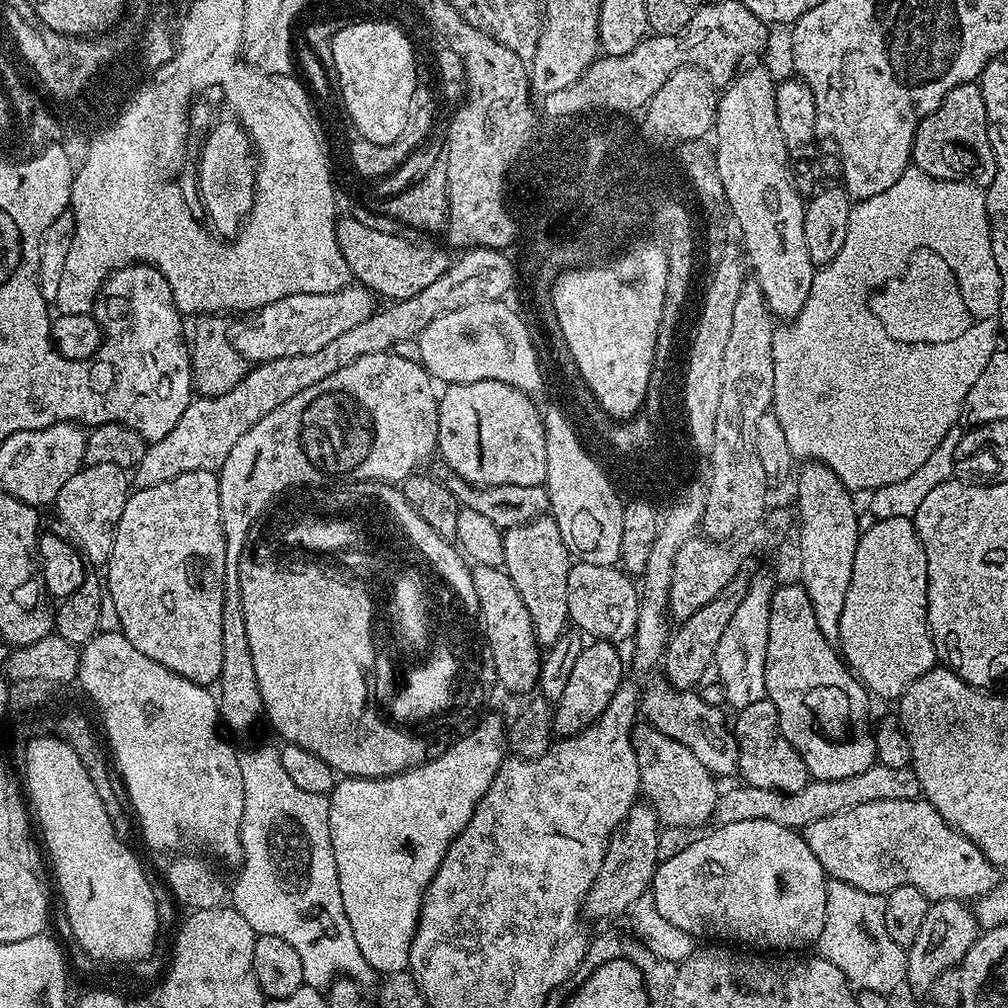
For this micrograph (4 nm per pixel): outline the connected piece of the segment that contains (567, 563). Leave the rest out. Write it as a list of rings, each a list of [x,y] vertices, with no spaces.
[[[548,514],[522,526],[505,528],[503,533],[502,567],[507,572],[510,582],[514,582],[526,610],[530,610],[530,622],[537,642],[541,646],[558,642],[558,638],[570,624],[566,606],[566,578],[573,566],[570,549],[566,546],[566,542],[562,542],[562,534],[555,520]]]

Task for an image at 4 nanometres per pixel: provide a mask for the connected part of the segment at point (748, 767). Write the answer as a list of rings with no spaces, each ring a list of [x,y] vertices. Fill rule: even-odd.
[[[767,698],[758,702],[750,702],[750,706],[739,709],[734,716],[734,731],[736,745],[738,746],[738,776],[743,783],[759,788],[777,788],[780,792],[793,792],[802,790],[810,779],[806,770],[806,762],[786,742],[780,729],[778,710],[774,702]]]

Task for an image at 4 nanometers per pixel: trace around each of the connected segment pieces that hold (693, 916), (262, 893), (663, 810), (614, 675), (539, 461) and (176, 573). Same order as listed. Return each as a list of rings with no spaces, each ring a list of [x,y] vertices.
[[[751,820],[750,822],[730,822],[713,827],[713,832],[708,832],[704,837],[693,839],[690,846],[681,852],[673,851],[669,860],[661,859],[656,865],[656,873],[652,879],[650,895],[654,898],[654,906],[658,906],[658,914],[678,926],[678,930],[686,930],[693,938],[700,936],[717,936],[720,942],[735,942],[740,946],[751,946],[756,950],[804,950],[807,944],[815,945],[822,934],[823,919],[826,915],[826,890],[828,880],[825,877],[818,858],[814,858],[810,846],[806,846],[803,835],[799,831],[778,826],[778,822],[765,820]]]
[[[264,744],[261,748],[254,749],[253,752],[241,751],[239,758],[242,766],[242,790],[244,791],[244,809],[242,810],[242,826],[240,827],[244,862],[239,865],[240,877],[237,878],[236,885],[233,888],[231,885],[230,888],[231,907],[235,908],[238,914],[242,914],[242,918],[246,918],[246,922],[250,922],[250,926],[257,936],[283,938],[285,942],[290,942],[290,946],[294,946],[294,950],[298,950],[298,958],[302,958],[302,974],[307,987],[324,990],[337,978],[351,978],[357,982],[373,979],[372,968],[366,962],[366,958],[362,958],[362,950],[358,950],[358,942],[354,942],[354,930],[350,930],[350,918],[346,918],[346,910],[342,906],[342,890],[338,890],[338,866],[334,866],[334,846],[330,846],[328,796],[310,794],[307,790],[294,786],[294,781],[286,775],[286,769],[282,767],[279,747],[273,746],[271,748],[270,745]]]
[[[640,722],[632,730],[632,745],[640,775],[639,795],[651,806],[663,827],[682,826],[696,830],[699,824],[713,819],[718,795],[717,777],[686,750],[682,742],[674,742],[674,738],[662,734],[662,730],[652,724]]]
[[[606,640],[585,643],[582,654],[578,654],[574,662],[574,670],[570,673],[562,698],[554,704],[554,732],[557,737],[567,738],[586,730],[600,717],[602,710],[606,710],[610,698],[614,698],[625,679],[624,664],[616,648],[619,647],[615,643]]]
[[[497,380],[450,384],[439,397],[436,447],[443,463],[466,482],[487,490],[490,486],[534,486],[546,481],[546,434],[541,409],[529,393]]]
[[[190,470],[190,474],[178,474],[178,478],[170,478],[170,482],[158,482],[158,486],[136,488],[126,502],[126,510],[122,510],[122,518],[118,518],[118,526],[114,534],[114,550],[106,565],[106,596],[110,608],[116,611],[119,631],[146,658],[154,658],[158,666],[166,666],[174,674],[186,678],[195,684],[212,686],[220,679],[222,670],[222,606],[224,605],[224,575],[226,574],[226,542],[222,534],[222,514],[220,513],[220,477],[216,472],[206,470]]]

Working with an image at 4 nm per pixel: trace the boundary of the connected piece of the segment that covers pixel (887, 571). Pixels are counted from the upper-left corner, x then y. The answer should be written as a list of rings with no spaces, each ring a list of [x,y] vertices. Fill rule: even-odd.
[[[909,518],[873,519],[871,523],[861,531],[858,550],[854,550],[854,574],[842,606],[838,648],[873,697],[896,702],[910,682],[938,664],[928,629],[926,550]]]

